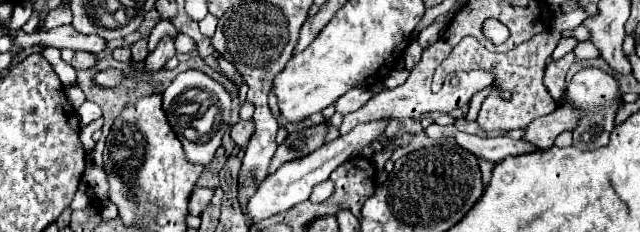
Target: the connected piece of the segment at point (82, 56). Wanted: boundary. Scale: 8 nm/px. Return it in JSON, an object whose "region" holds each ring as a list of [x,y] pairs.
{"region":[[[74,52],[74,58],[70,64],[74,70],[88,70],[88,68],[94,68],[96,62],[98,58],[92,52]]]}

